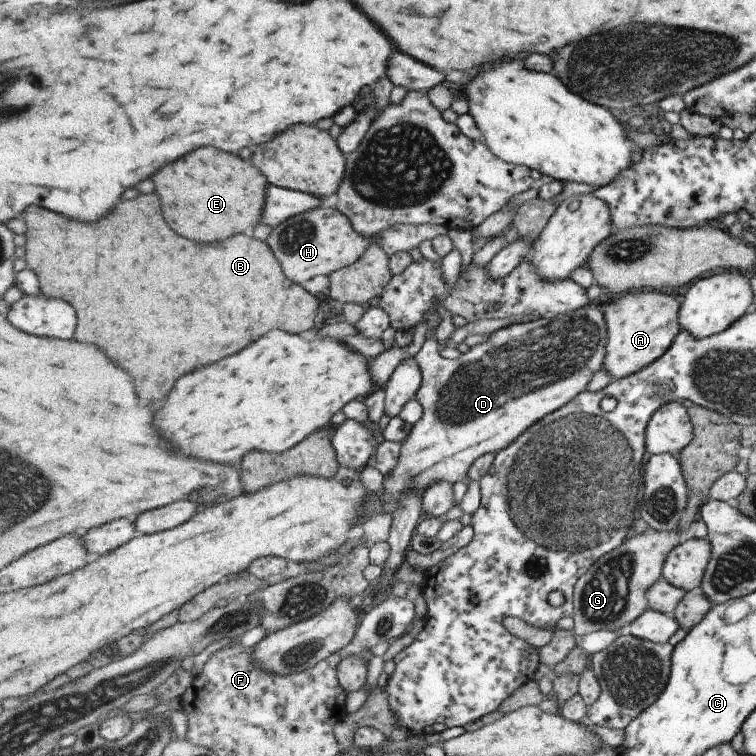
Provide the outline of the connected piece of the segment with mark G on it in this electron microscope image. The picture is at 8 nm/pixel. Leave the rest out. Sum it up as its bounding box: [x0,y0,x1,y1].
[574,528,679,636]

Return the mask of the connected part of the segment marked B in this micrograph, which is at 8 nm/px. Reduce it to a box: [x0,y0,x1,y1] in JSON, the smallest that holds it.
[21,194,320,406]

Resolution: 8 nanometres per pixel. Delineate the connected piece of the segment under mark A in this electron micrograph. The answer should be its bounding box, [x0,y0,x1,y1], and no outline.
[604,291,681,380]

